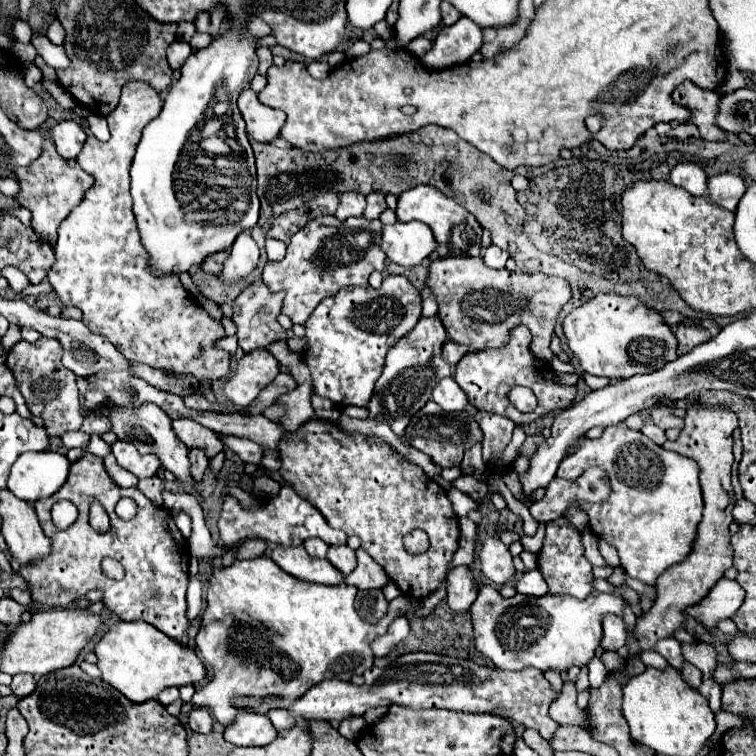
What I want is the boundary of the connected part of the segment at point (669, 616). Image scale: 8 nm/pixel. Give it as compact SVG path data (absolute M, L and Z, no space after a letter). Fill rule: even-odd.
M693 400L687 406L687 412L691 416L685 416L685 426L681 428L681 434L675 442L667 442L665 448L673 450L681 456L693 458L699 464L699 480L701 480L701 492L703 492L703 520L699 524L699 534L693 546L693 552L679 564L667 568L659 580L657 580L657 600L653 602L651 610L645 612L637 624L635 624L635 636L639 640L641 650L651 650L657 640L673 636L677 628L683 628L683 612L687 606L697 604L707 596L711 586L729 570L733 564L733 548L729 544L729 524L733 522L731 510L735 506L735 494L731 488L731 464L733 464L733 452L731 452L731 432L737 428L737 414L731 408L725 406L705 406L699 400Z

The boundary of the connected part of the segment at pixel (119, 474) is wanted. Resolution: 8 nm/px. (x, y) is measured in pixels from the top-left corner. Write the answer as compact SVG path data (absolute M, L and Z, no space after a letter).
M109 454L109 456L105 458L105 468L107 468L107 474L109 474L119 486L137 486L137 482L139 482L137 476L133 476L129 470L125 470L125 468L121 468L121 466L117 464L117 460L115 460L113 454Z

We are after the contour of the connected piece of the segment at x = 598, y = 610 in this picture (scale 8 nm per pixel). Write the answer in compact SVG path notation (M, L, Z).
M483 586L479 590L477 600L473 602L471 616L473 616L473 628L475 628L475 648L491 660L493 666L501 670L521 670L527 666L535 666L539 670L555 668L555 670L567 670L569 666L585 666L597 652L599 640L601 640L601 622L607 614L623 616L625 600L613 594L603 594L603 592L591 592L585 600L577 600L571 596L525 596L525 594L515 594L513 598L503 598L495 588Z

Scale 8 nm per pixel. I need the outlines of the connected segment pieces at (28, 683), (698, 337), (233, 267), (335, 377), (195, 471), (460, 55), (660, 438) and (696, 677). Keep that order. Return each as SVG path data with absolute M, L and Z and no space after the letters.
M17 674L17 676L13 676L11 690L13 690L13 694L17 698L23 698L23 696L31 694L35 690L35 676L29 676L29 674Z
M679 324L679 326L675 328L675 336L677 336L677 340L679 340L679 352L681 352L681 354L687 354L693 346L703 344L703 342L707 342L707 340L711 338L709 330L701 328L701 326L697 326L697 324L689 324L689 326Z
M241 232L237 236L237 240L233 242L233 246L231 246L229 258L223 264L221 274L223 274L225 284L233 284L239 278L247 276L249 272L253 272L257 262L259 262L259 246L257 246L257 242L247 232Z
M387 276L379 290L371 286L343 288L343 292L337 292L337 296L327 296L325 300L321 300L321 304L317 304L317 308L305 322L305 330L307 330L305 336L309 342L305 362L311 370L315 392L319 396L331 398L331 402L337 406L341 404L367 406L373 396L375 382L383 372L387 350L409 330L413 330L419 318L421 318L421 294L405 276Z
M191 450L189 460L191 460L191 476L193 476L195 480L199 480L199 482L201 482L201 480L203 480L203 476L205 476L207 464L209 464L207 456L205 456L201 450Z
M463 16L453 26L445 26L439 32L437 40L433 42L433 48L421 58L421 62L431 70L463 64L481 48L481 44L481 28L473 20Z
M647 418L647 422L645 422L645 426L641 428L641 432L643 432L647 438L651 438L655 444L665 444L665 442L667 442L665 430L661 430L659 426L655 426L655 424L651 422L651 418Z
M683 662L683 668L681 668L681 674L685 678L685 682L691 686L691 688L699 688L701 684L701 670L695 668L691 662Z

